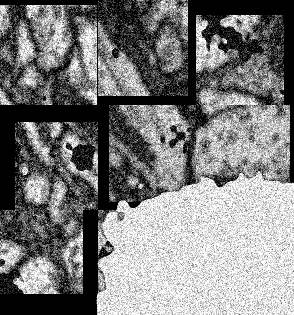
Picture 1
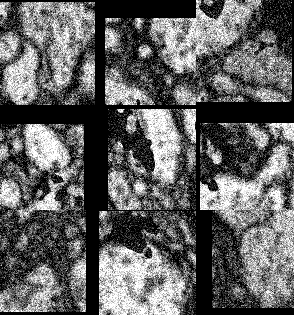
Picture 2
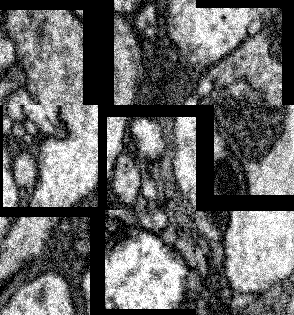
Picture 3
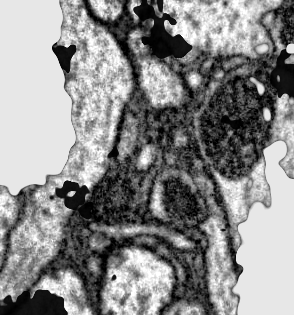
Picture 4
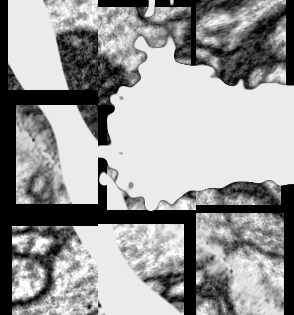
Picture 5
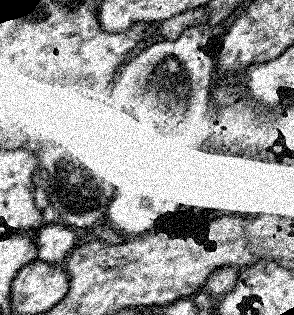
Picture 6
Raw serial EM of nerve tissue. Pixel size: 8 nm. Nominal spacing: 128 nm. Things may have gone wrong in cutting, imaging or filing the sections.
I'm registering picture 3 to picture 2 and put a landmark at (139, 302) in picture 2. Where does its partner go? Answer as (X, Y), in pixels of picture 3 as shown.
(145, 295)

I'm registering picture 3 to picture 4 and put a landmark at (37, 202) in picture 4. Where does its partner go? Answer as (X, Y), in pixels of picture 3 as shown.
(40, 198)

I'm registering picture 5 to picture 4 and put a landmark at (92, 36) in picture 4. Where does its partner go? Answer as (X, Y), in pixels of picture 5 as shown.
(58, 280)

